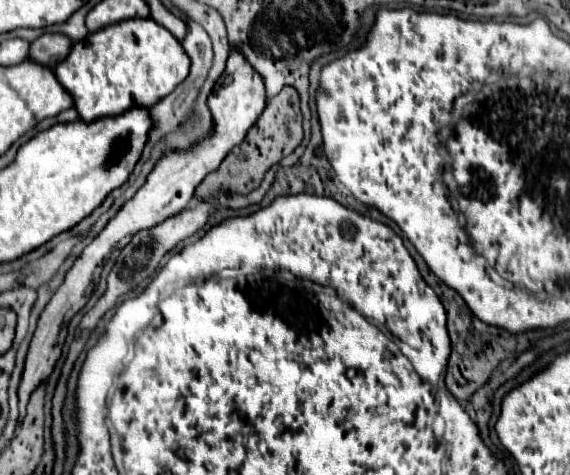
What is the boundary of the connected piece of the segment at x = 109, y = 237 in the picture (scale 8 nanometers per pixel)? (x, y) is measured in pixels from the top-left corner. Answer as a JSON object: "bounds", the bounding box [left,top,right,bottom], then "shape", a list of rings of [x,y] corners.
{"bounds":[19,49,267,419],"shape":[[[233,49],[229,53],[227,67],[225,67],[223,75],[217,79],[207,103],[213,113],[215,133],[211,137],[199,141],[197,145],[193,145],[189,151],[175,151],[175,153],[169,153],[159,159],[155,169],[149,173],[145,185],[121,207],[121,211],[107,223],[107,227],[83,249],[83,253],[77,257],[75,265],[69,269],[63,285],[55,291],[49,305],[45,307],[45,311],[37,323],[37,331],[31,339],[29,357],[25,361],[25,373],[21,379],[21,389],[19,389],[21,419],[25,417],[25,405],[29,401],[29,395],[41,381],[45,381],[51,375],[57,359],[61,357],[61,349],[63,349],[63,343],[67,337],[67,325],[73,319],[73,315],[87,305],[91,293],[95,291],[95,287],[99,283],[99,275],[101,275],[103,265],[109,259],[109,255],[117,247],[125,247],[131,241],[131,237],[135,233],[139,233],[141,229],[151,229],[151,227],[163,223],[165,219],[169,219],[171,215],[177,215],[179,211],[187,209],[187,205],[195,193],[195,187],[201,183],[201,179],[207,173],[211,173],[213,169],[217,169],[217,165],[221,165],[221,161],[225,159],[225,153],[235,149],[245,139],[245,131],[249,131],[249,125],[253,125],[253,121],[257,121],[257,117],[261,115],[261,109],[265,109],[267,95],[265,95],[263,77],[249,65],[249,61],[245,59],[245,55],[239,49]]]}

